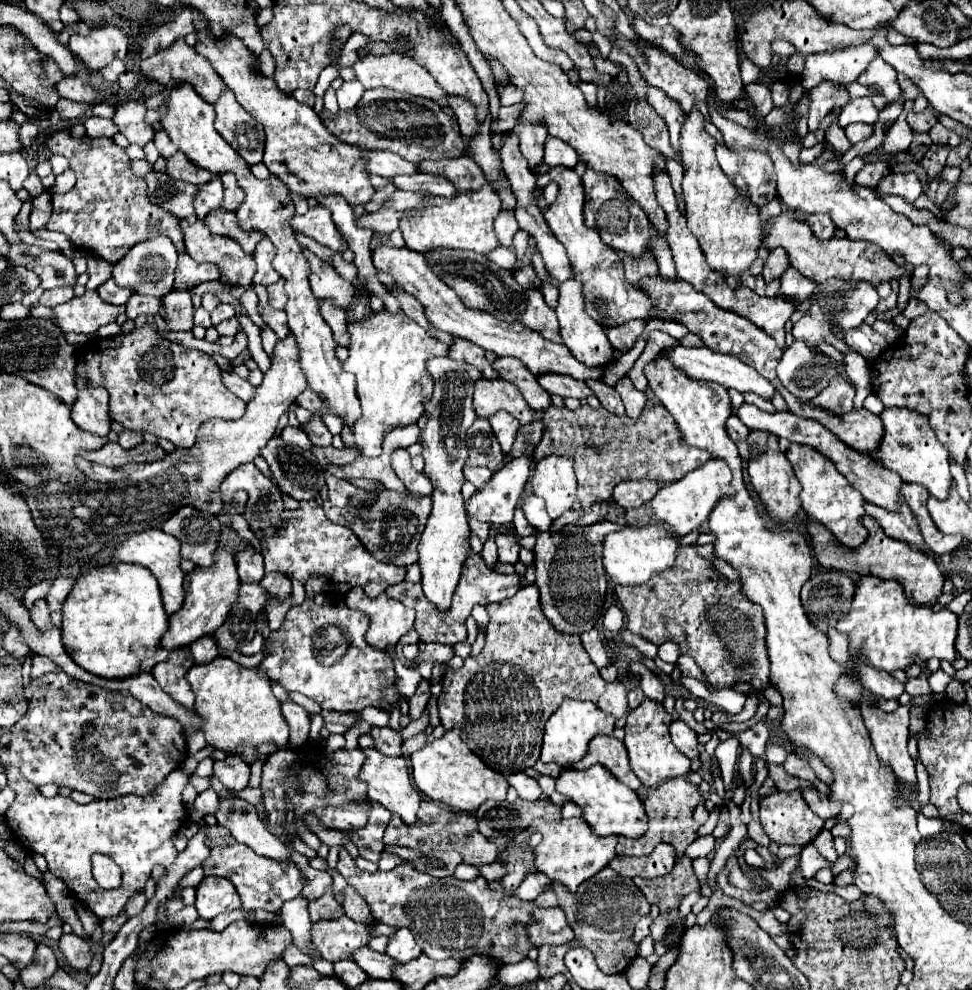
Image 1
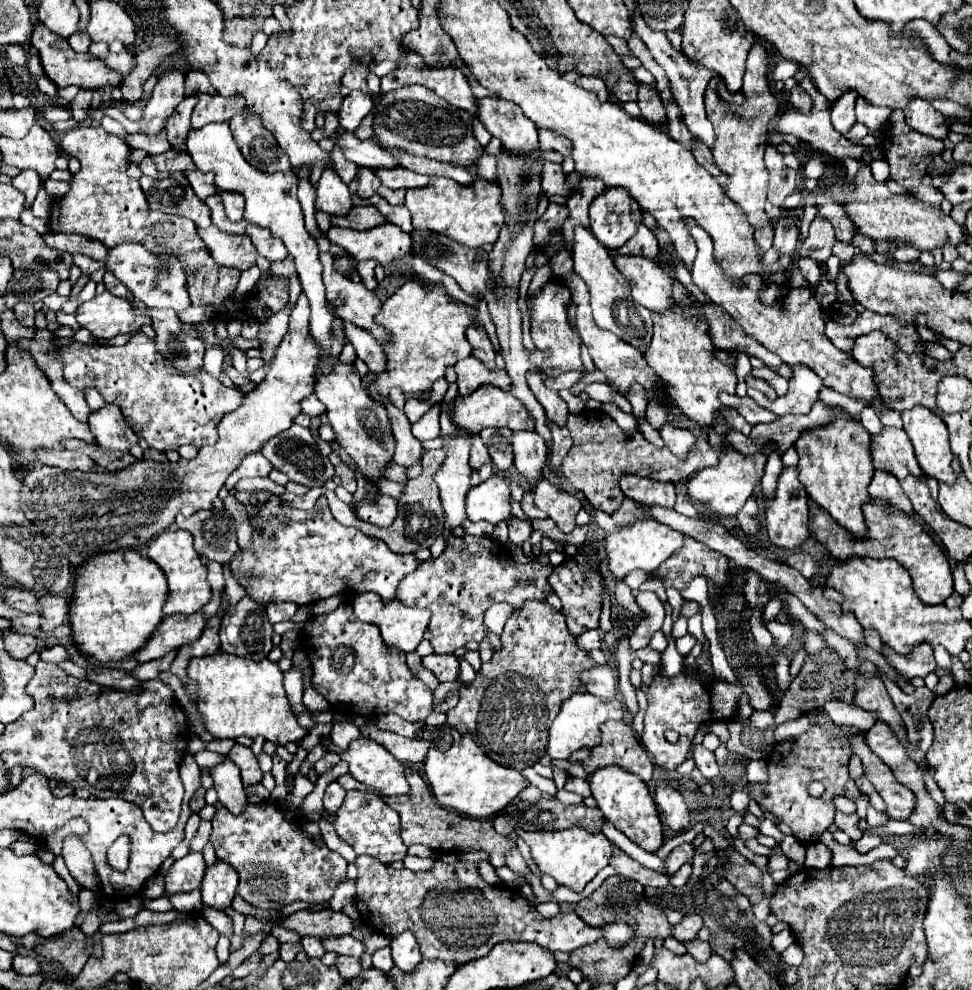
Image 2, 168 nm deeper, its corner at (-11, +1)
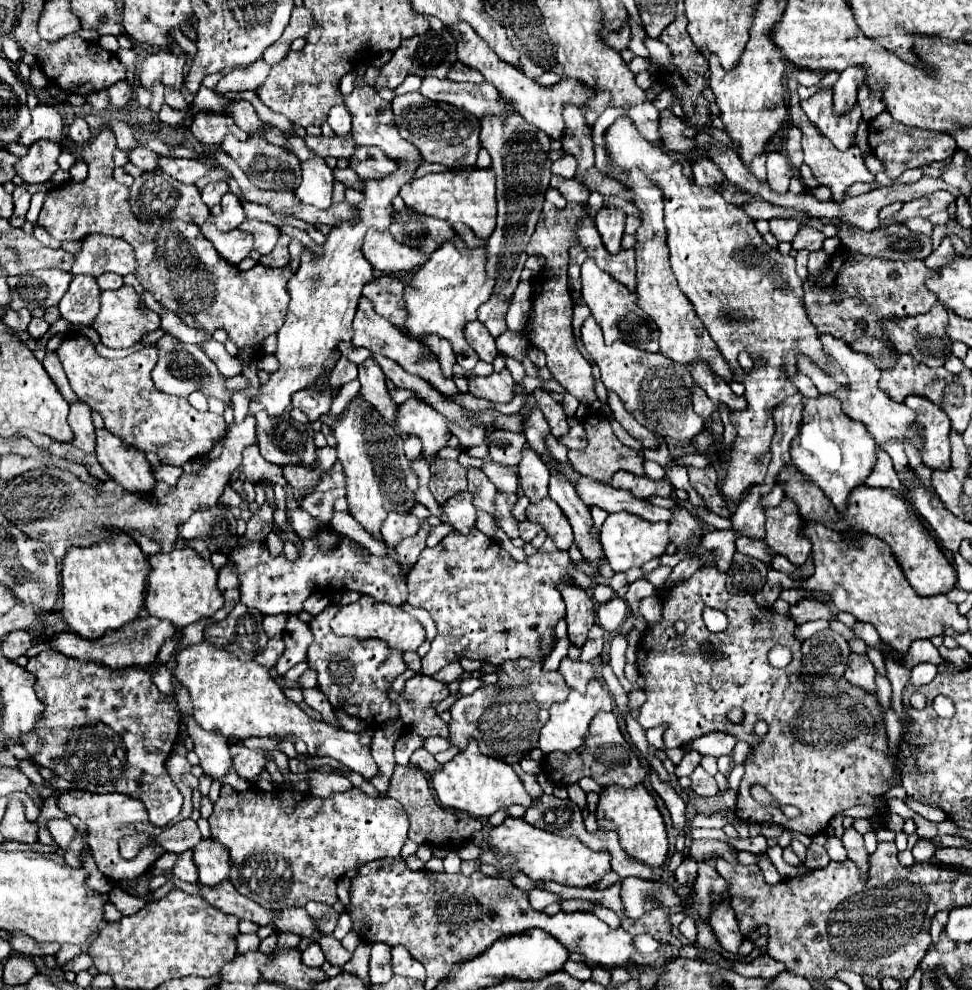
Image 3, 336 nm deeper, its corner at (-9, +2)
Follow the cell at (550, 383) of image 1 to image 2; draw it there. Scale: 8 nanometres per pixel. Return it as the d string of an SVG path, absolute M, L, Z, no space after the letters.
M593 382L593 384L587 386L587 394L589 394L589 398L593 398L593 400L597 400L597 402L613 402L613 404L617 404L623 412L631 412L629 400L627 400L625 396L617 394L615 390L611 390L611 386L607 386L607 384Z

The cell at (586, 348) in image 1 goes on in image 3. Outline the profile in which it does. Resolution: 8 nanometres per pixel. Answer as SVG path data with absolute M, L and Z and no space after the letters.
M587 317L587 321L581 327L581 333L587 353L601 369L601 381L609 391L615 391L621 397L625 409L643 427L647 427L659 437L669 439L671 443L683 443L693 439L697 433L701 433L703 419L693 411L693 401L691 401L693 379L685 365L677 365L675 361L669 361L667 357L663 357L663 353L641 351L623 341L605 345L601 327L593 317Z

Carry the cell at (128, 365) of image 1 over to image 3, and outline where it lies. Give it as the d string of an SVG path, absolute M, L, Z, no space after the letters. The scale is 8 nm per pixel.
M67 333L57 349L57 357L61 359L71 389L83 403L101 413L105 429L145 455L155 453L167 465L181 467L195 457L207 455L227 431L221 415L199 413L187 399L155 389L151 381L151 371L157 363L155 347L141 349L121 361L109 361L99 357L91 339L83 333Z

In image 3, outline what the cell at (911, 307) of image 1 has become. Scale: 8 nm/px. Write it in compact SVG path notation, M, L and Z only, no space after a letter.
M913 217L913 219L907 219L905 225L911 229L911 231L919 231L919 233L925 233L925 235L931 235L931 221L929 219L923 219L923 217Z

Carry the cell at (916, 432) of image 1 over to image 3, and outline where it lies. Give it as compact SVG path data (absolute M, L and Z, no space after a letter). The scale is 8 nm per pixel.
M917 395L907 397L903 403L917 413L917 423L925 429L923 433L925 445L921 453L925 465L931 469L943 469L943 471L949 469L951 425L949 425L947 413L937 403L931 403L929 399L917 397Z

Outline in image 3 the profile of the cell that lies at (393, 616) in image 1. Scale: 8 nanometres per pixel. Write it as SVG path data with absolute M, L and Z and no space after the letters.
M363 595L355 603L341 605L337 615L331 621L331 629L335 635L341 635L341 637L355 637L359 641L365 641L365 639L385 641L391 649L397 649L401 653L417 651L417 647L425 641L425 629L415 617L405 613L401 607L373 601L373 597L369 595Z

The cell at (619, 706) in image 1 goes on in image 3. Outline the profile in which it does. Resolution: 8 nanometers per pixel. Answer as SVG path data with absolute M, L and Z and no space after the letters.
M569 657L561 659L561 667L559 673L565 677L567 685L571 689L577 691L585 691L587 683L595 677L595 669L591 663L583 663L583 661L571 661Z

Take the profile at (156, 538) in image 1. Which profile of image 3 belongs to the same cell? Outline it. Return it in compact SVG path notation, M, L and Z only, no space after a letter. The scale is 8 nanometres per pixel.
M175 549L171 553L157 553L149 557L149 593L145 609L151 617L167 619L173 627L183 629L201 619L211 619L223 607L223 595L217 587L217 569L211 559L203 559L193 549Z

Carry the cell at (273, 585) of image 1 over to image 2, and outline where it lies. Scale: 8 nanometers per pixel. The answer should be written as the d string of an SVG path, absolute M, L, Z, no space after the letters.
M275 602L267 604L267 616L269 616L269 622L271 624L289 620L295 612L297 612L297 606L295 604L275 604Z

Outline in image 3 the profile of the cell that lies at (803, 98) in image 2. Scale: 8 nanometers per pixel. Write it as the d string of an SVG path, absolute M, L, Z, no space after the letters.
M823 89L807 101L801 101L801 109L807 113L811 123L819 127L819 131L833 141L833 145L841 151L853 145L853 135L861 121L861 109L855 105L845 115L837 115L833 111L833 91Z

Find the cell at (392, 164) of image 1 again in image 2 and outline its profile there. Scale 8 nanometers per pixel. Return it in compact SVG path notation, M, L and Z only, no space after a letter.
M353 132L341 134L337 144L341 146L345 158L355 162L357 166L367 166L367 168L373 168L373 170L379 170L379 168L391 170L391 168L401 166L399 160L393 154L389 154L387 150L377 146L373 140L359 142Z

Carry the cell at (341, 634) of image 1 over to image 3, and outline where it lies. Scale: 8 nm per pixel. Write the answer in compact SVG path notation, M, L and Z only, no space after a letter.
M331 603L309 623L315 641L309 647L307 659L309 667L317 671L319 691L327 695L333 709L343 709L347 715L367 721L369 727L397 719L397 705L385 697L385 689L389 689L391 683L407 669L401 653L389 649L381 641L353 641L349 637L337 637L329 627L329 621L335 617L337 609L339 605Z

